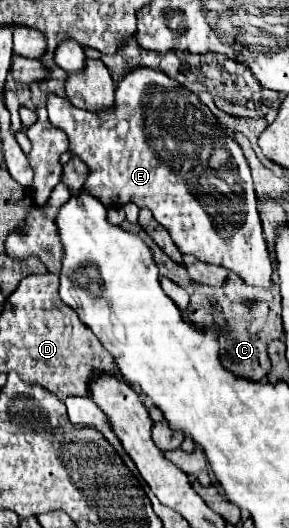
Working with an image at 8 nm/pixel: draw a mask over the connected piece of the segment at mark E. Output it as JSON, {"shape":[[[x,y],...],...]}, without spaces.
{"shape":[[[145,66],[131,70],[117,84],[115,106],[101,114],[79,110],[67,98],[55,94],[47,98],[49,120],[69,136],[69,150],[89,166],[89,178],[83,190],[89,190],[89,194],[105,202],[105,206],[125,206],[133,202],[139,208],[149,208],[153,218],[169,232],[179,252],[193,254],[207,264],[223,266],[249,286],[271,288],[273,264],[263,238],[251,172],[241,148],[227,136],[229,156],[233,156],[233,162],[239,166],[239,194],[237,188],[233,192],[229,186],[227,190],[195,192],[195,178],[169,174],[169,164],[155,154],[149,144],[149,134],[143,128],[143,96],[155,86],[163,88],[163,72]]]}

